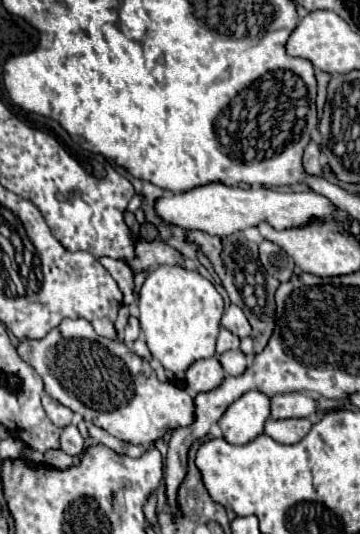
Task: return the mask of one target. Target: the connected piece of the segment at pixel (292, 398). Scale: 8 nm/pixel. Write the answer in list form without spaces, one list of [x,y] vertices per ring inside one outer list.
[[[305,392],[275,394],[271,398],[271,416],[273,418],[307,418],[315,414],[317,402]]]

